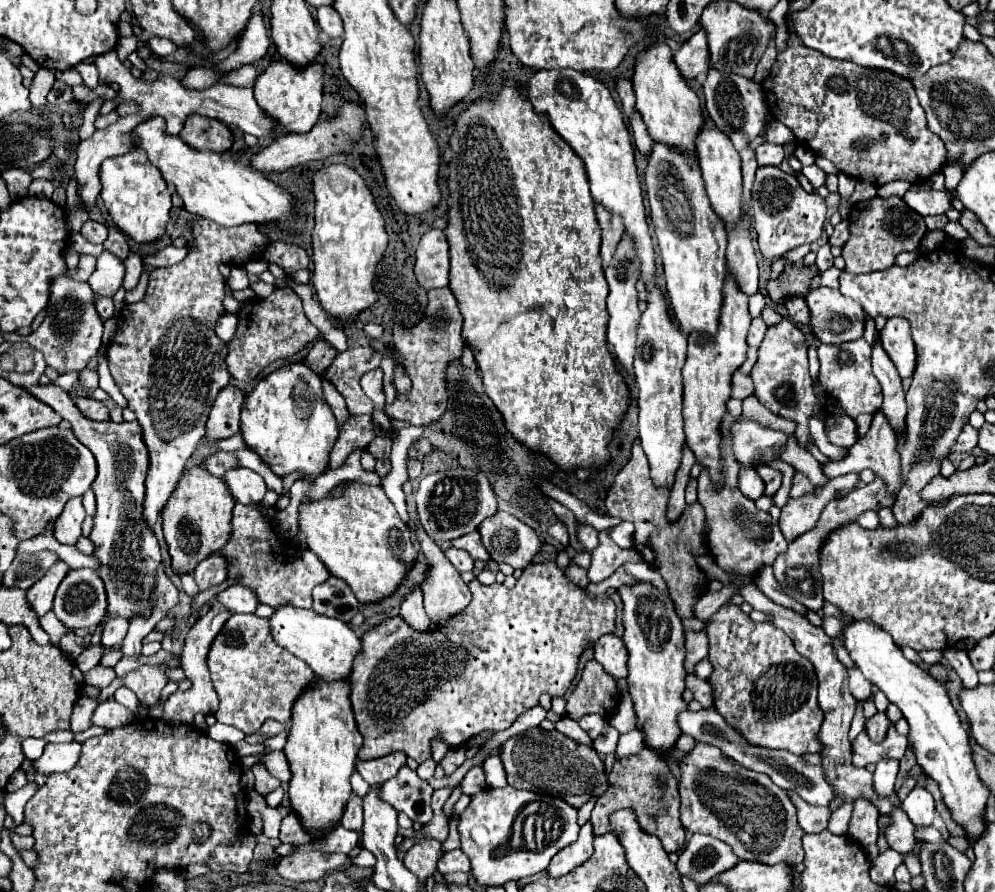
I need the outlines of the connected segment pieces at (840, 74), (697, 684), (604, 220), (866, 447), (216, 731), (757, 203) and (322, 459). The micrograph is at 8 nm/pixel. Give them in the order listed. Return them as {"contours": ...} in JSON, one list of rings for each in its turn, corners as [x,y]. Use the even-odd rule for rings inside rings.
{"contours":[[[[789,36],[787,50],[779,52],[771,74],[763,80],[769,112],[783,122],[799,142],[811,146],[817,156],[831,160],[841,172],[883,186],[895,180],[927,182],[945,166],[945,144],[927,128],[925,112],[917,102],[915,88],[907,78],[897,78],[889,70],[861,68],[853,62],[821,56],[817,50],[805,48],[797,36]]],[[[689,674],[687,676],[687,688],[695,694],[695,700],[699,700],[703,704],[703,708],[713,706],[713,694],[711,694],[711,686],[707,684],[707,680],[701,680],[695,674]]],[[[597,206],[597,220],[603,230],[603,242],[601,242],[601,258],[603,258],[603,270],[609,268],[609,262],[613,260],[613,254],[617,250],[617,242],[623,238],[623,222],[619,216],[613,216],[605,212],[601,206]]],[[[877,410],[877,412],[873,414],[873,422],[871,422],[869,432],[867,432],[863,438],[859,438],[859,440],[855,442],[855,446],[851,446],[851,452],[847,454],[845,460],[829,462],[829,464],[821,466],[821,468],[823,468],[823,474],[825,474],[827,478],[837,478],[837,476],[851,474],[851,472],[859,474],[861,470],[869,468],[869,470],[873,470],[875,474],[879,474],[879,476],[885,480],[889,492],[897,492],[899,486],[901,486],[901,480],[899,480],[901,466],[899,466],[899,454],[897,454],[895,446],[897,446],[897,440],[895,440],[893,428],[889,426],[889,420],[885,418],[885,414],[883,414],[881,410]]],[[[215,724],[215,726],[211,726],[209,728],[209,732],[207,732],[213,740],[219,740],[219,742],[225,742],[225,744],[231,744],[231,746],[235,746],[237,742],[241,742],[243,738],[245,738],[245,734],[241,734],[241,730],[237,730],[237,728],[231,728],[231,726],[227,726],[227,724]]],[[[761,166],[753,184],[753,220],[757,232],[757,244],[769,262],[783,258],[789,250],[801,244],[813,244],[823,234],[823,224],[827,218],[825,198],[819,194],[809,194],[801,188],[793,174],[783,172],[779,166]]],[[[291,362],[281,366],[279,370],[265,376],[253,392],[247,396],[243,410],[241,410],[241,436],[247,442],[251,450],[255,450],[267,464],[271,464],[271,470],[277,476],[287,476],[293,470],[303,470],[305,476],[319,476],[327,470],[329,464],[329,450],[333,448],[333,442],[337,440],[337,422],[329,408],[329,404],[323,398],[321,378],[309,370],[303,362]]]]}

